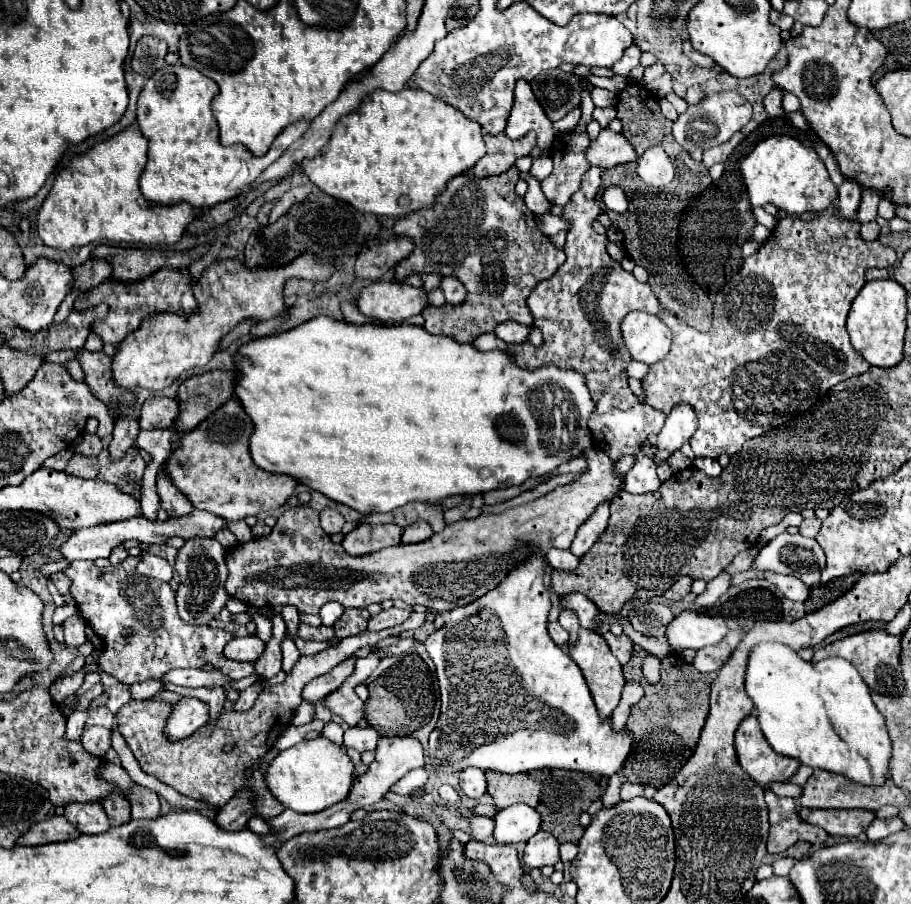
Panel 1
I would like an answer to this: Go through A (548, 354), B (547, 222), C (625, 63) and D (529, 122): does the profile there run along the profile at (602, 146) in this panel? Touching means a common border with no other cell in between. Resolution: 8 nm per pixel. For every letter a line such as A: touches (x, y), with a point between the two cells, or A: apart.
A: touches (597, 166)
B: apart
C: apart
D: apart

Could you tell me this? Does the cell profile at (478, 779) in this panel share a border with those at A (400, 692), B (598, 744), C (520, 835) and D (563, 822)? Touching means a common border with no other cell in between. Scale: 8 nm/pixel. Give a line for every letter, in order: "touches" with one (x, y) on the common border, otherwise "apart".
A: apart
B: touches (472, 766)
C: apart
D: touches (486, 781)

